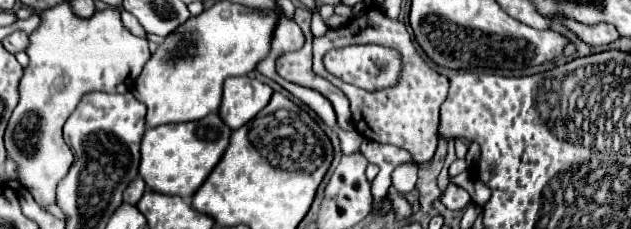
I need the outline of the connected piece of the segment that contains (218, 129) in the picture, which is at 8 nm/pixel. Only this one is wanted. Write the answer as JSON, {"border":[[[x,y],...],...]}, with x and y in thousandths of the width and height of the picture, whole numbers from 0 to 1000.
{"border":[[[331,498],[309,533],[255,541],[246,559],[233,559],[223,611],[220,769],[242,838],[303,865],[309,830],[322,803],[322,786],[331,769],[338,725],[350,699],[363,629],[363,594],[366,568],[357,550],[347,498]]]}

